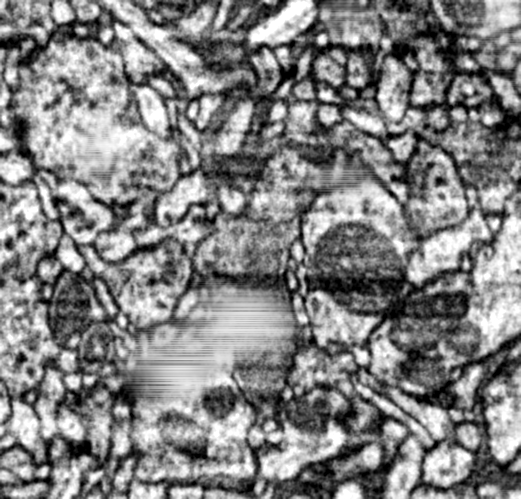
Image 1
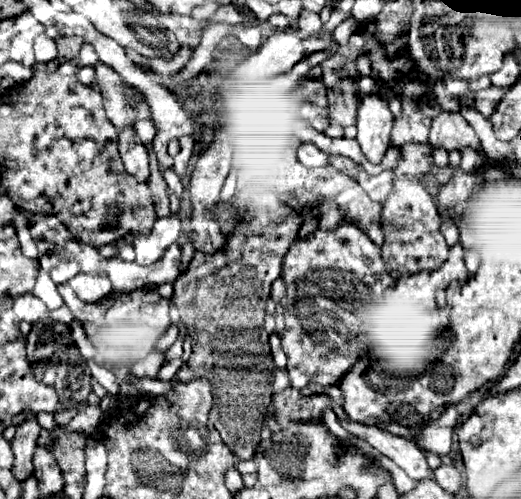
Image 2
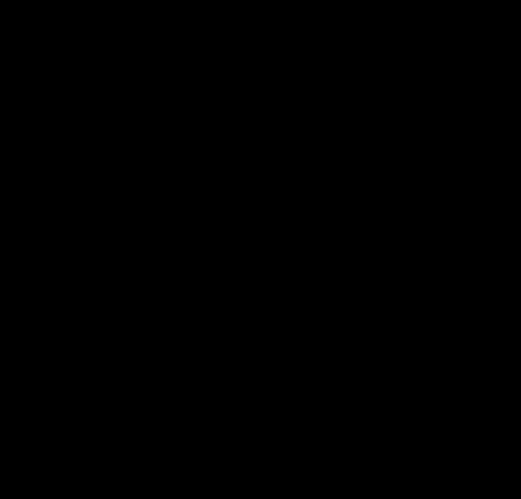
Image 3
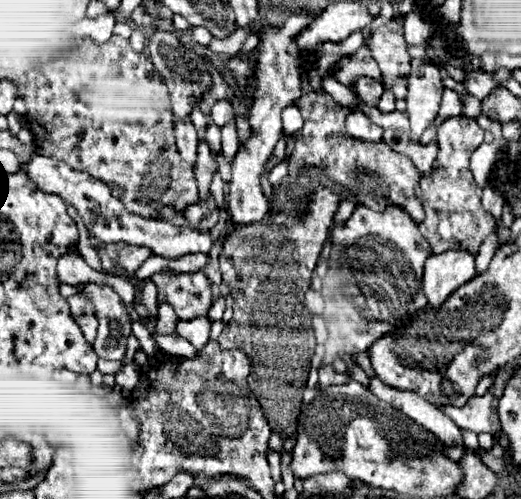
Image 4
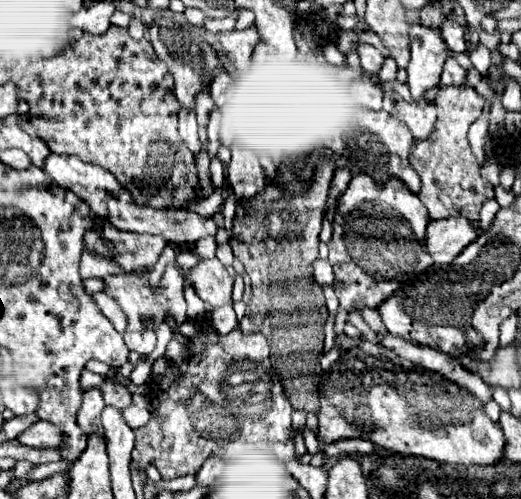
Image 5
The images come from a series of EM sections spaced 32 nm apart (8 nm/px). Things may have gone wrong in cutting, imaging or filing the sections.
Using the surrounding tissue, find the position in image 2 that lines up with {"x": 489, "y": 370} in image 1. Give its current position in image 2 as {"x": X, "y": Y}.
{"x": 465, "y": 411}

